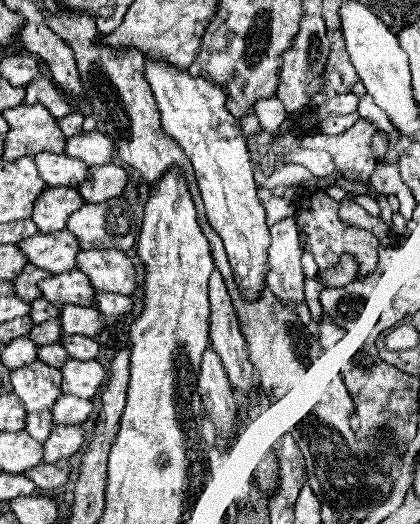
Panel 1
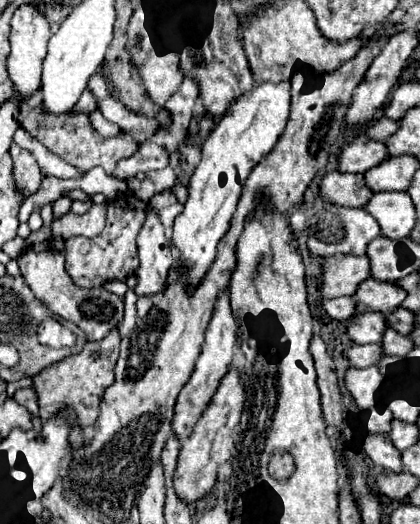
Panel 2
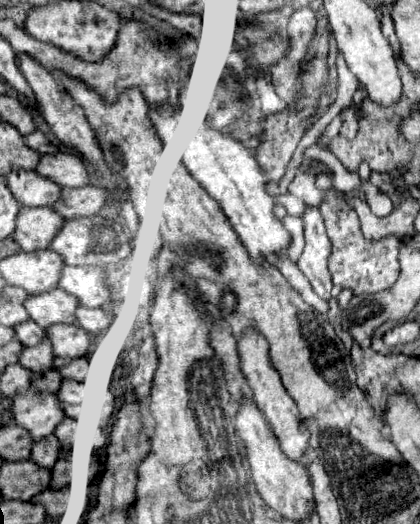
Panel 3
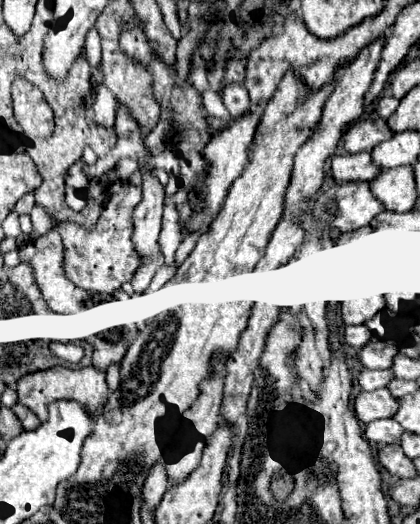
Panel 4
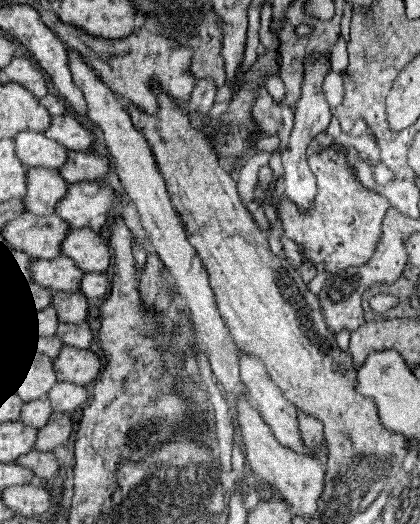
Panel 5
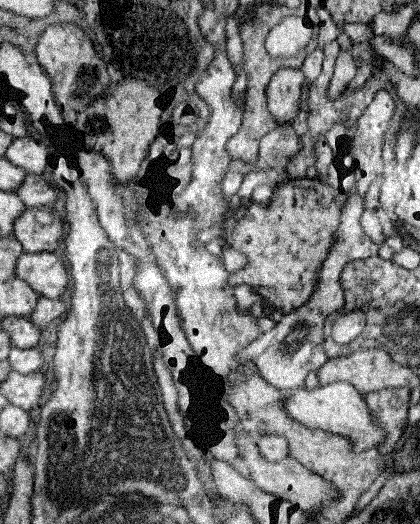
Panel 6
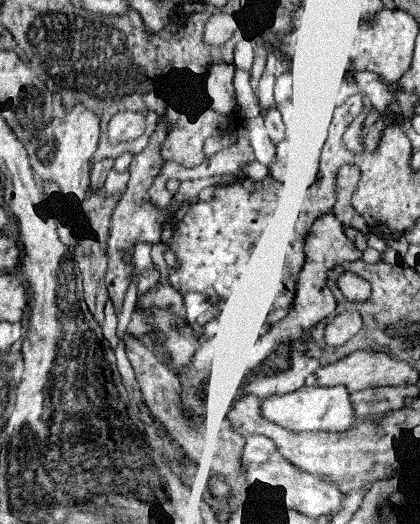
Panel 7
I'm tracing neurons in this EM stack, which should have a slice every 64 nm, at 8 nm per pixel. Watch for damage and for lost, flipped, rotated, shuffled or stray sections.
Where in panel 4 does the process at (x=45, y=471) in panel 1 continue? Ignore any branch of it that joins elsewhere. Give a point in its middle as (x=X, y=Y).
(x=407, y=491)

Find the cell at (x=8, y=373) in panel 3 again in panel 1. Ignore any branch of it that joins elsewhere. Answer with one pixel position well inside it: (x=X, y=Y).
(x=19, y=354)

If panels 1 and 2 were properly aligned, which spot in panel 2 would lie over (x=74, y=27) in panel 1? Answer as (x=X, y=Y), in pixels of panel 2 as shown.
(x=372, y=29)

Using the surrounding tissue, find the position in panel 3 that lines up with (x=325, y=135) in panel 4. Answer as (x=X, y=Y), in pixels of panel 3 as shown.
(x=100, y=165)

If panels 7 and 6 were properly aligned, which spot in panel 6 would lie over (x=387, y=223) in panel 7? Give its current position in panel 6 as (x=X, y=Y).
(x=411, y=227)

